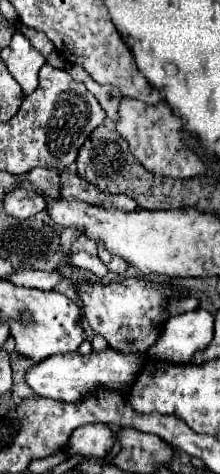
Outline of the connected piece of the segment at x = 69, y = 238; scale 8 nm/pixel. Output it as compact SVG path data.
M74 227L66 228L63 230L60 236L60 250L62 250L64 254L69 254L72 243L79 237L79 231L80 230Z

